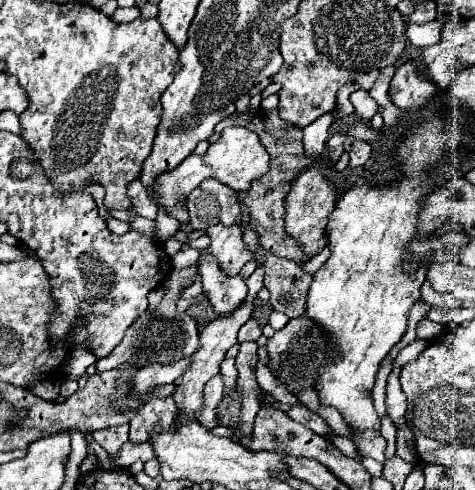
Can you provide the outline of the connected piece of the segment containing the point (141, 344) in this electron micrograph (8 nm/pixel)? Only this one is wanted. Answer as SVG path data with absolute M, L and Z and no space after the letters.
M193 264L181 272L173 270L169 280L165 282L165 296L163 296L159 308L155 312L141 314L141 318L137 318L137 322L133 322L133 326L129 326L129 330L125 332L121 344L107 358L101 358L97 362L97 370L111 370L111 368L119 366L121 362L137 364L143 368L149 362L175 362L177 358L191 356L199 346L197 324L185 312L177 312L175 302L179 298L181 286L187 284L195 276L195 272L197 272L197 264Z

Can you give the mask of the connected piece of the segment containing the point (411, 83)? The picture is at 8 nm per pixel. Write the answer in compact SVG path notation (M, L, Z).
M407 60L403 66L397 68L391 80L389 96L397 108L417 110L435 94L435 90L437 86L429 80L423 80L423 76L419 74L415 60Z

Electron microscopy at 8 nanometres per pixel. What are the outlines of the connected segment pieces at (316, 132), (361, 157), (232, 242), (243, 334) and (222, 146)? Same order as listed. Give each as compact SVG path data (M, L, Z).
M325 114L303 130L303 148L305 148L307 156L323 154L327 138L329 138L329 126L331 124L333 124L333 116Z
M355 140L351 150L349 150L349 154L351 154L349 168L359 168L359 166L363 166L371 158L371 146L365 140Z
M241 224L211 226L207 230L207 234L211 236L209 252L217 258L223 272L227 272L231 276L239 274L243 264L253 260L253 252L243 242L243 226Z
M249 318L249 320L241 326L237 340L239 340L239 342L243 342L243 340L257 340L261 334L263 334L263 332L261 332L259 322L253 320L253 318Z
M229 126L221 132L221 138L213 142L203 156L191 154L189 158L185 158L185 162L181 162L181 166L177 166L177 170L161 174L161 184L157 184L155 202L163 206L180 223L190 222L188 210L178 208L176 204L181 201L181 198L185 198L195 186L199 186L201 180L217 178L219 182L227 184L229 188L237 192L247 192L251 182L261 178L267 172L269 172L269 152L261 144L259 136L245 126Z

